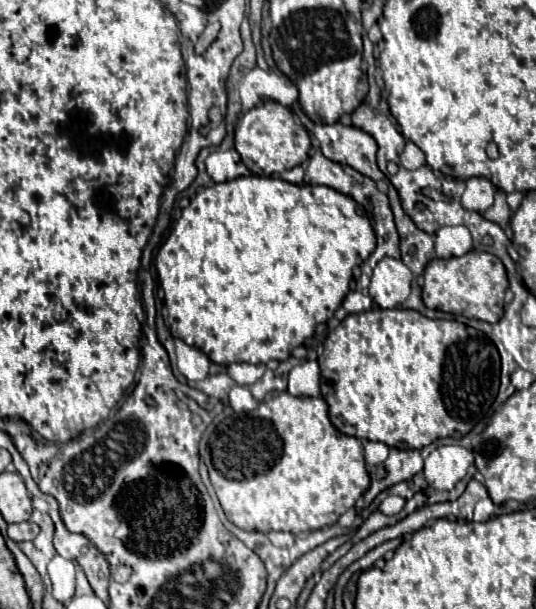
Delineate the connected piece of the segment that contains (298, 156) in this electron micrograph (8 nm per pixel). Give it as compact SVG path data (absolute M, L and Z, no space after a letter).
M266 101L260 107L244 113L236 125L236 151L242 157L242 163L260 177L276 177L286 169L302 165L308 161L310 135L308 131L294 121L294 115L276 101Z

